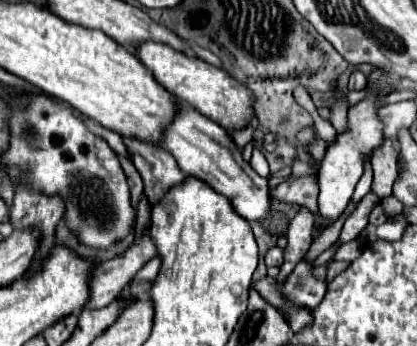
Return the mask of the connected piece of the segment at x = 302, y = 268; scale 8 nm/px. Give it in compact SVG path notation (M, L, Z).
M304 259L296 265L296 269L288 275L282 291L296 305L316 309L326 295L326 281L318 281L312 277L312 265Z

